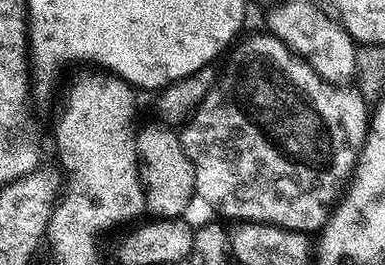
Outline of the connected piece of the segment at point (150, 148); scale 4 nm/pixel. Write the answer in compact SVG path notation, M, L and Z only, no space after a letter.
M149 124L138 129L135 151L138 154L139 176L146 193L146 211L155 218L182 217L196 195L195 169L184 150L182 137L165 124Z

